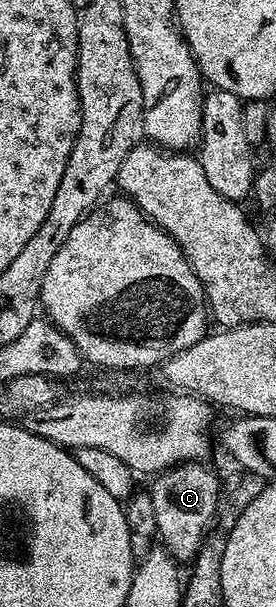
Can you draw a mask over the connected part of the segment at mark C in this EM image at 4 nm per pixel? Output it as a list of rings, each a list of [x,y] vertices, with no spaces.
[[[202,462],[176,464],[157,473],[148,485],[152,507],[156,513],[157,539],[175,560],[193,561],[206,537],[207,528],[217,508],[220,476]]]

